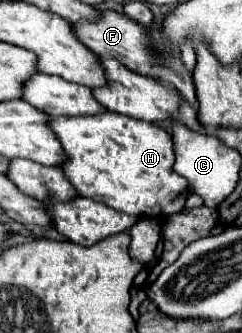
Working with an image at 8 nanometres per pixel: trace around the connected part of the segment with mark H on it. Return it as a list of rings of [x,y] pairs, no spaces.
[[[102,111],[98,115],[78,115],[78,117],[48,117],[48,127],[62,143],[62,151],[66,155],[60,169],[70,177],[78,195],[104,203],[112,209],[134,217],[166,217],[184,209],[186,197],[192,193],[186,179],[176,175],[174,165],[174,151],[172,151],[172,135],[162,127],[146,121],[138,121],[114,111]]]

